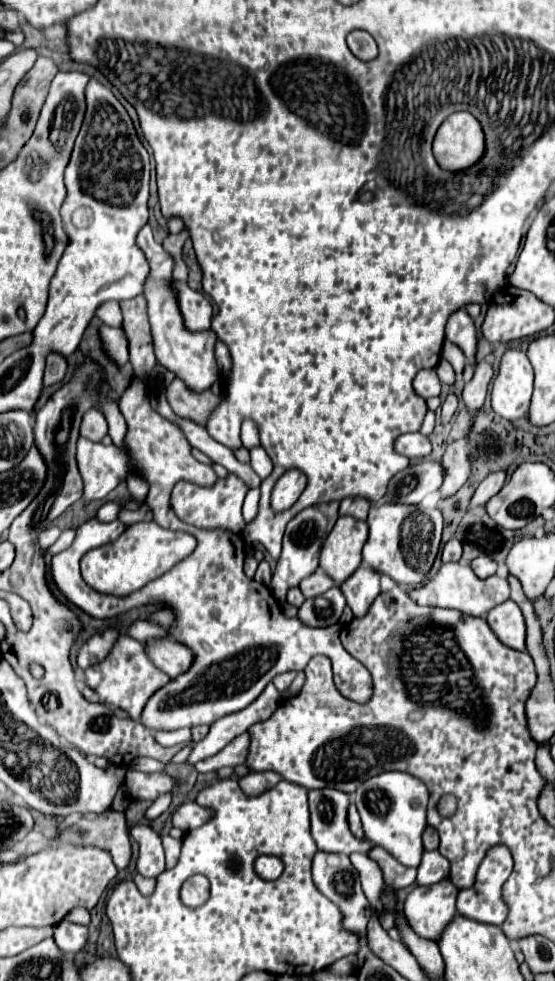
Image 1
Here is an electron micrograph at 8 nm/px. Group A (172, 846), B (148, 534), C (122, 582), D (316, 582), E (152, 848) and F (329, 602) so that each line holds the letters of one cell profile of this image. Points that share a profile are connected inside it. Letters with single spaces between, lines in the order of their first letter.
A
B C
D
E
F

